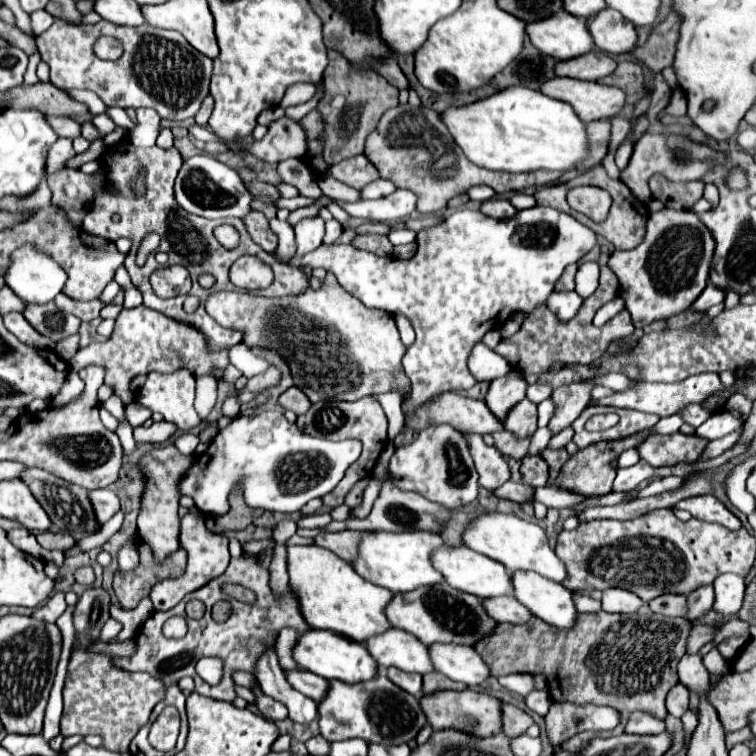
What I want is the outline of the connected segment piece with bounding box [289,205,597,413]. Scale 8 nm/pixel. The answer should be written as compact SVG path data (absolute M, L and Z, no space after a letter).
M535 205L531 209L517 211L517 215L511 219L491 219L481 211L469 209L455 211L441 225L419 231L417 243L419 249L409 261L379 257L367 251L359 251L353 245L321 245L313 253L301 259L293 257L289 261L289 265L297 267L323 267L331 271L339 285L357 297L365 307L377 307L389 313L399 311L413 321L417 339L403 357L403 369L411 381L413 391L409 399L403 401L403 413L411 413L437 393L471 389L477 379L467 369L467 357L475 341L479 341L487 331L499 327L499 321L507 321L503 311L509 311L509 315L517 311L531 313L539 305L545 305L553 293L555 281L561 277L565 267L585 257L597 245L597 235L559 209Z

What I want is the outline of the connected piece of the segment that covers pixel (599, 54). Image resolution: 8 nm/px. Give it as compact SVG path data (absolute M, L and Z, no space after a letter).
M597 49L595 53L587 53L585 57L559 61L557 75L573 77L573 79L599 81L599 79L611 75L615 69L617 69L617 61L613 57L609 57L607 53Z

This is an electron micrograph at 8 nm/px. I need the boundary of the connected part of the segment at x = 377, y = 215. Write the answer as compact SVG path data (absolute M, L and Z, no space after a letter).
M397 189L389 197L381 197L375 201L359 199L357 203L341 205L351 217L359 217L365 221L397 221L409 217L417 209L417 195L409 189Z

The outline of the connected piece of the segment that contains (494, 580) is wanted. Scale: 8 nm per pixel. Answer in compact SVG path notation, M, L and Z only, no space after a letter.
M465 547L437 549L437 553L433 553L433 565L437 565L437 569L441 569L441 573L445 573L445 581L451 587L477 595L481 599L513 595L513 575L501 563L497 563L495 559L489 559L485 555L479 555L477 551L471 551Z

